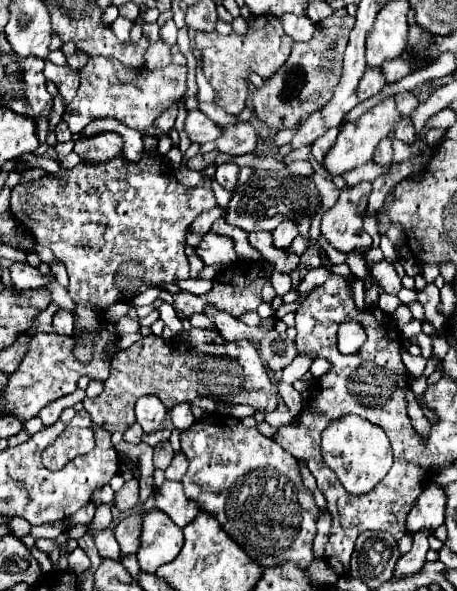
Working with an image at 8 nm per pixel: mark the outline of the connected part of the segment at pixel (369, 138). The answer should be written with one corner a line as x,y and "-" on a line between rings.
387,96
383,102
379,102
375,108
367,110
365,114
361,114
355,122
349,122
341,128
339,132
339,138
335,142
335,146
327,152
325,156
325,170
333,176
339,176
343,172
349,172
361,164
367,164
373,160
373,152
377,148
377,144
389,136
389,132
401,122
401,112
397,110
397,104
395,104
395,96

